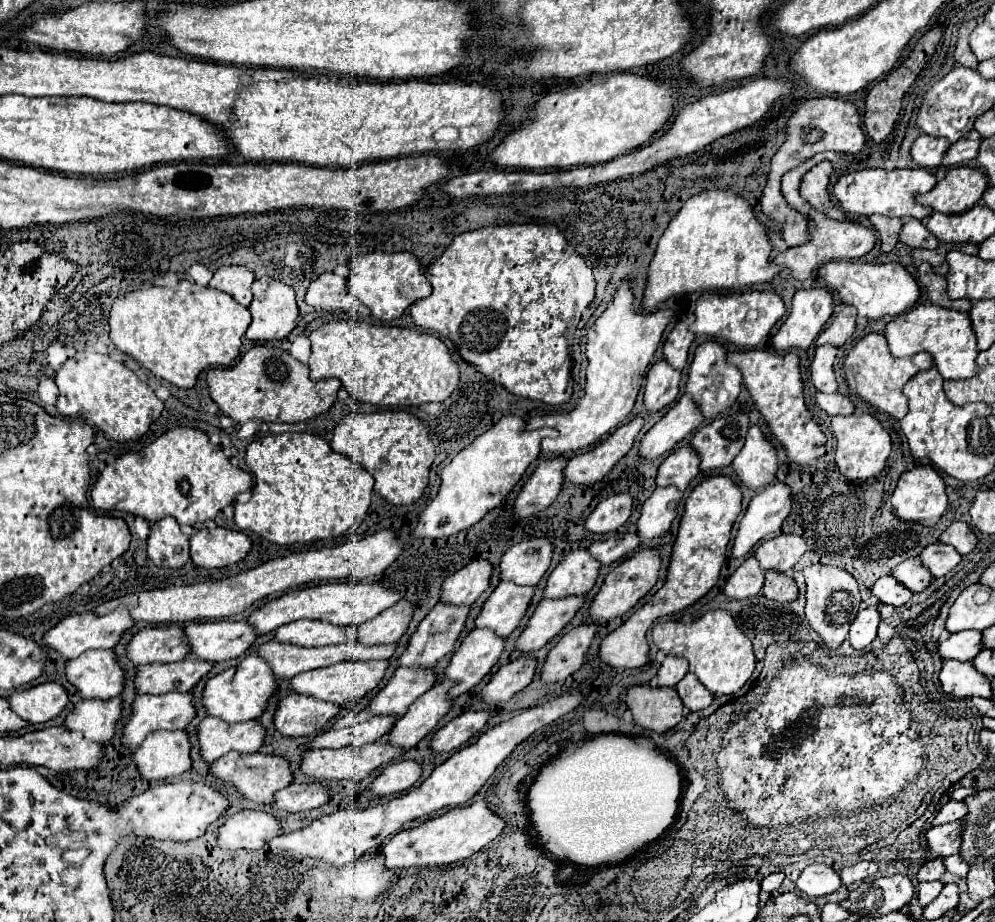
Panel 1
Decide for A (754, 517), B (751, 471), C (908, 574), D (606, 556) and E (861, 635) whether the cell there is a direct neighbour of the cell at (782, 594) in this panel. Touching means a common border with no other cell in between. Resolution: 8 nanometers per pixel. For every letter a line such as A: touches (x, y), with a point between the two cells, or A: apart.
A: apart
B: apart
C: apart
D: apart
E: apart

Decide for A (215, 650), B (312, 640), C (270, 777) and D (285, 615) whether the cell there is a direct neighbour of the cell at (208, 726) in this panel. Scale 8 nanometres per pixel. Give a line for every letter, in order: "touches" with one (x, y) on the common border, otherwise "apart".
A: apart
B: apart
C: touches (235, 751)
D: apart

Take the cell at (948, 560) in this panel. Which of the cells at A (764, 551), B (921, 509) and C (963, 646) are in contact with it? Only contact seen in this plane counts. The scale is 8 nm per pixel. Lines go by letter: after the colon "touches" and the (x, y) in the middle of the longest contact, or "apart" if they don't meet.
A: apart
B: apart
C: apart

